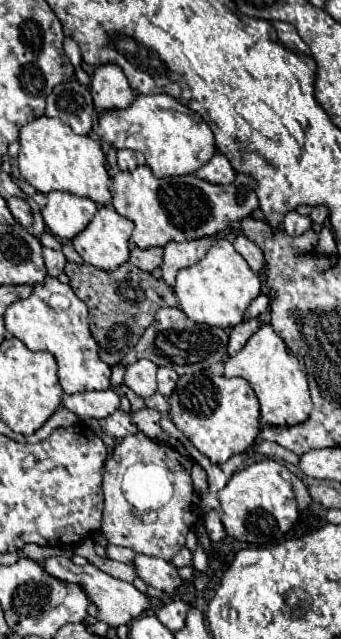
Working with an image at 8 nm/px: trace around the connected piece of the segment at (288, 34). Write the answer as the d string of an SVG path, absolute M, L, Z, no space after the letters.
M275 21L275 23L273 23L273 27L277 29L277 35L279 35L279 39L281 39L281 43L283 43L285 47L289 47L289 49L293 49L293 51L297 51L297 53L311 55L311 51L309 51L309 47L307 47L307 43L299 37L299 33L295 31L295 27L293 27L291 23Z

